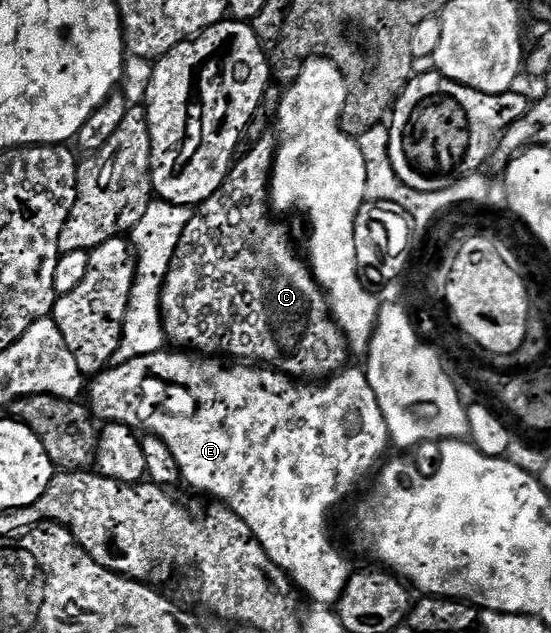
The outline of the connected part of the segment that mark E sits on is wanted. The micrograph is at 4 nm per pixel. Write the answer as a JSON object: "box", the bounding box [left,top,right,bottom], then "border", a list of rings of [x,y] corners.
{"box":[89,351,391,605],"border":[[[171,351],[175,352],[141,354],[141,358],[104,368],[89,384],[91,415],[99,422],[144,428],[144,433],[161,438],[177,458],[184,485],[204,492],[245,521],[265,554],[308,592],[316,605],[338,605],[353,565],[331,541],[327,515],[358,486],[362,476],[370,477],[380,467],[391,444],[385,414],[381,414],[366,371],[348,366],[322,382],[304,382],[251,362],[222,364],[215,360],[219,358],[194,360],[186,351]]]}

